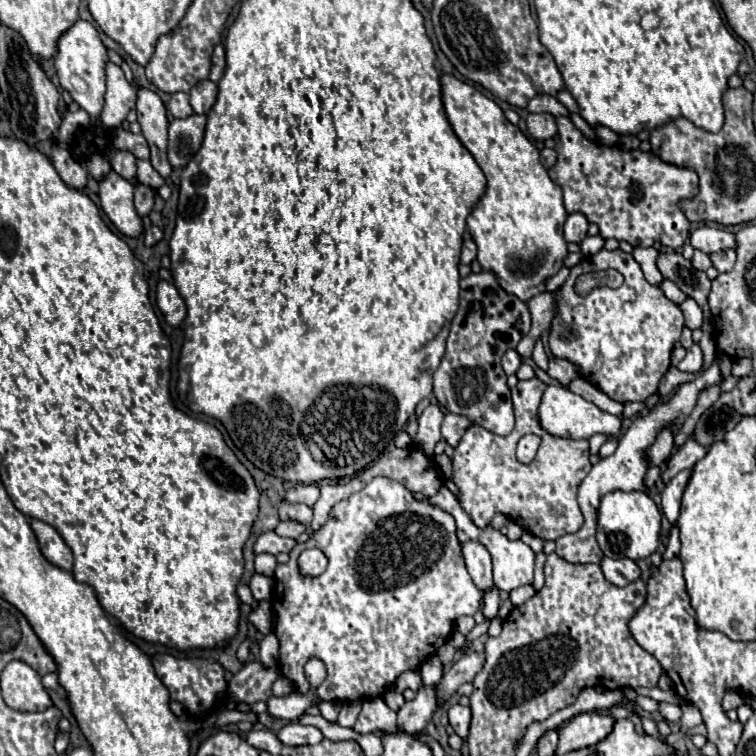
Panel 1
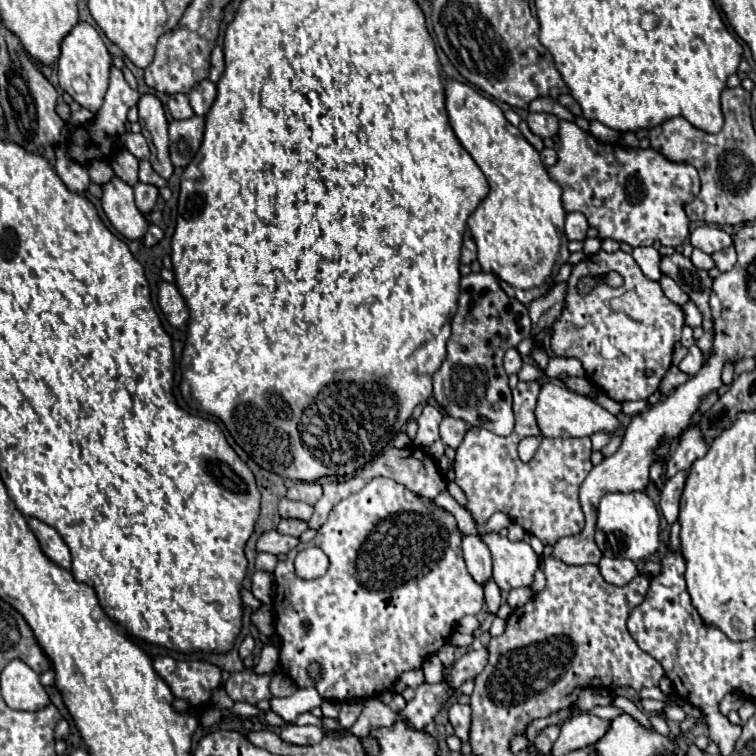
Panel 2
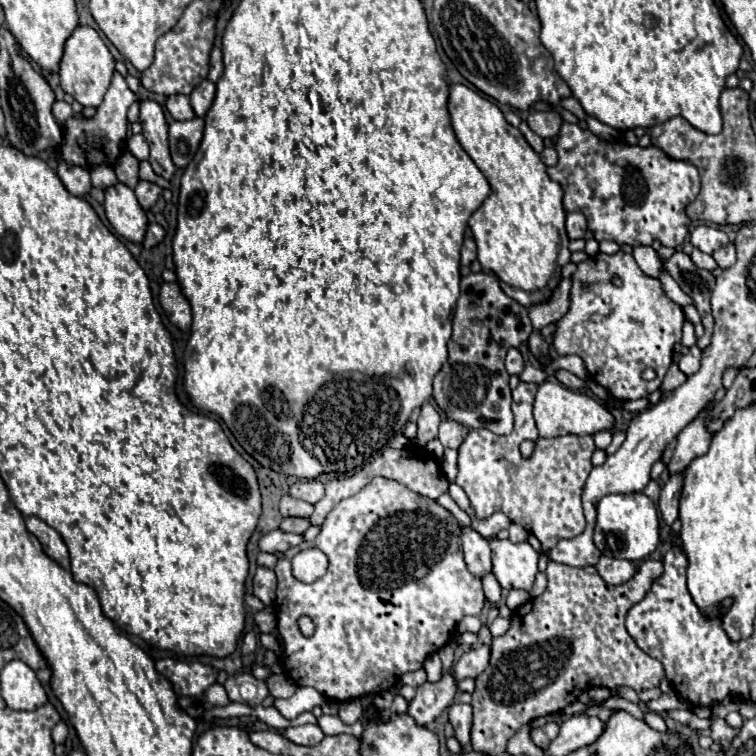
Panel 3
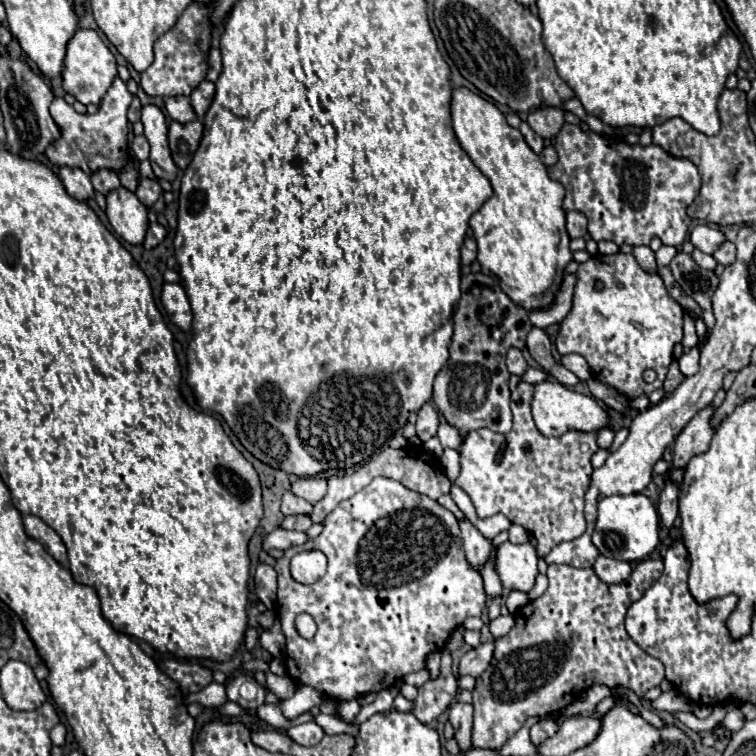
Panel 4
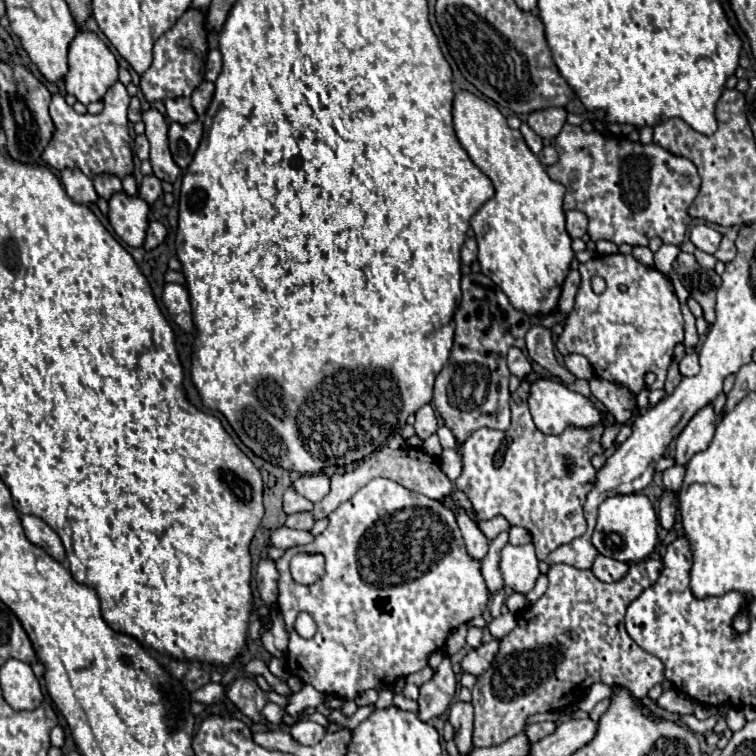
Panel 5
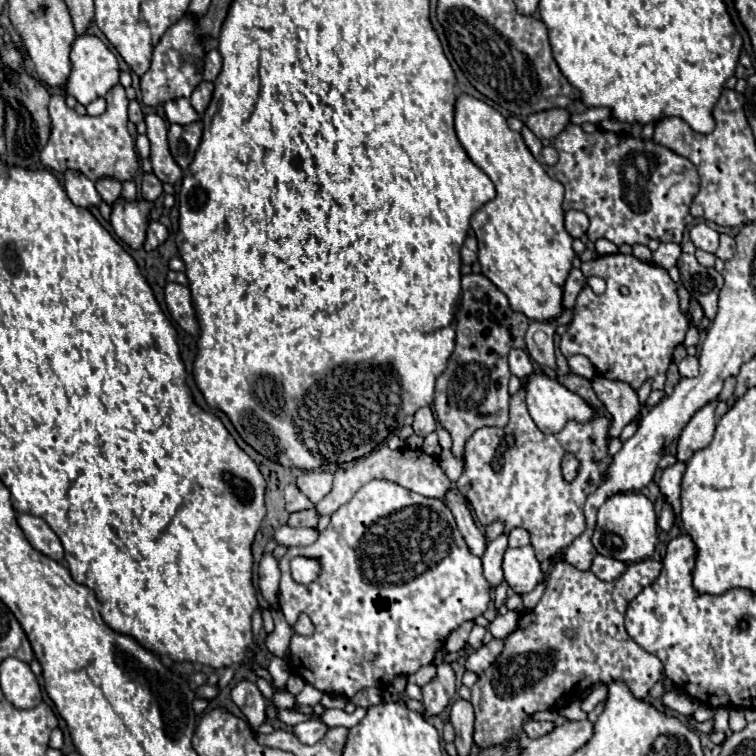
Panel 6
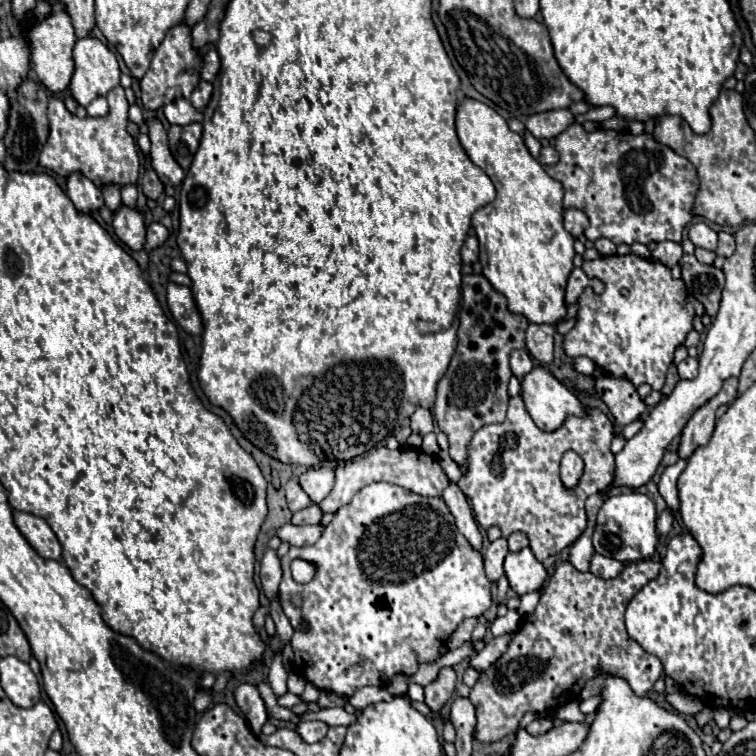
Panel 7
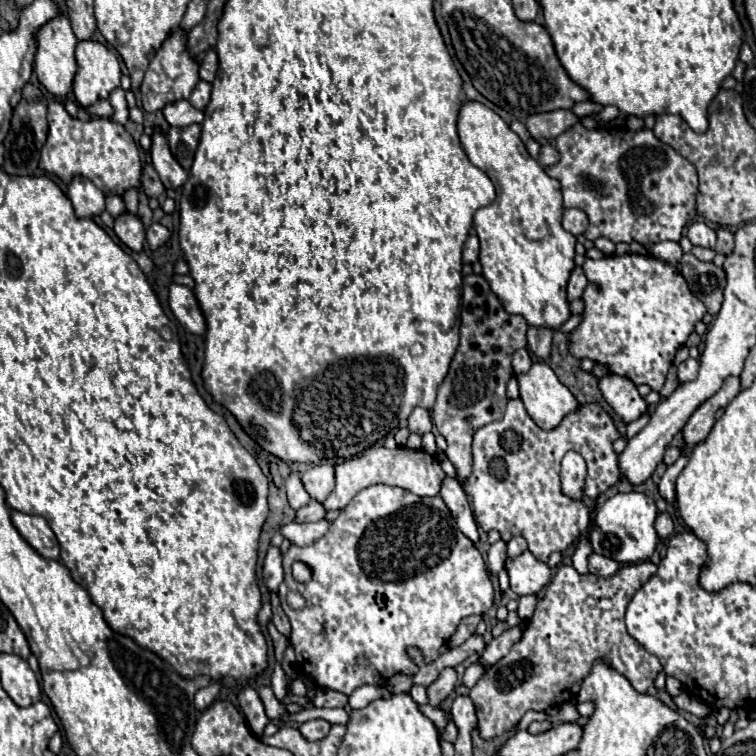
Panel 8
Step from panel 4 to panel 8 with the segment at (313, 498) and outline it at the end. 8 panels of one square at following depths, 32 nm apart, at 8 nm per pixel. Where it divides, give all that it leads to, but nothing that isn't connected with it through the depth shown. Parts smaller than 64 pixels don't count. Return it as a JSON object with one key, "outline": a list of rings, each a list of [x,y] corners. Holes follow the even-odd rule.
{"outline":[[[326,460],[316,466],[310,466],[302,474],[302,482],[304,482],[308,494],[322,502],[334,488],[334,466],[328,464]]]}

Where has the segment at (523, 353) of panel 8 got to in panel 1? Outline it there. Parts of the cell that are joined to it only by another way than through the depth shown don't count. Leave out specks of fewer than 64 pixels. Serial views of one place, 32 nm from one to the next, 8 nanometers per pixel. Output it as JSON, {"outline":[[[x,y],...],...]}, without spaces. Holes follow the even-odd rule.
{"outline":[[[508,350],[504,356],[502,356],[502,368],[504,368],[504,372],[510,376],[510,374],[516,374],[516,370],[520,368],[520,364],[522,364],[522,358],[520,358],[520,354],[516,352],[516,350]]]}

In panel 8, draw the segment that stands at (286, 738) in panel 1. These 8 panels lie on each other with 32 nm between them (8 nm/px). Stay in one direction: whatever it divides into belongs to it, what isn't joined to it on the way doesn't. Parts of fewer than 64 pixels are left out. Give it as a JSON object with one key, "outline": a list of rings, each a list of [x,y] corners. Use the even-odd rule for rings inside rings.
{"outline":[[[308,720],[298,728],[306,740],[322,740],[330,732],[330,722],[326,720]]]}

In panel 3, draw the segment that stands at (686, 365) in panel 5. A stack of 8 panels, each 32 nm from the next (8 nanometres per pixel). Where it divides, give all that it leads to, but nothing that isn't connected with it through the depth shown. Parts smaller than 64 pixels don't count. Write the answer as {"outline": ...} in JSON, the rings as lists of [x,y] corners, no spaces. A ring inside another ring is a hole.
{"outline":[[[692,346],[690,350],[688,350],[688,354],[684,354],[682,358],[680,358],[680,362],[678,362],[678,366],[680,366],[680,370],[686,374],[686,376],[692,376],[692,374],[696,374],[698,370],[700,370],[700,348],[698,346]]]}

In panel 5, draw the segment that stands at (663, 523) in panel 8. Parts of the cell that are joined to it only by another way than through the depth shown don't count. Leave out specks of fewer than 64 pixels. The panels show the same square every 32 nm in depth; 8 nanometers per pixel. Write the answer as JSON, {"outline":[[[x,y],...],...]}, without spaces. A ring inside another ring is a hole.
{"outline":[[[664,492],[664,494],[662,494],[658,520],[660,520],[660,526],[662,526],[664,530],[670,530],[672,524],[674,524],[674,520],[676,520],[676,502],[674,502],[674,496],[672,496],[670,492]]]}

